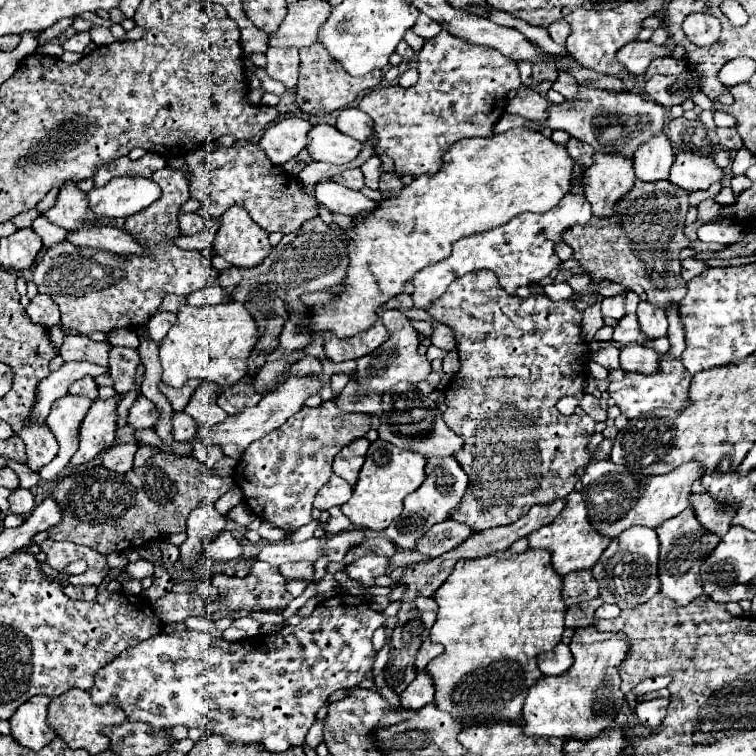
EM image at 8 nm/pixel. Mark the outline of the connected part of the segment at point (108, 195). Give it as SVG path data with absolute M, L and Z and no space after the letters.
M119 176L89 194L89 206L97 216L127 218L161 198L161 188L145 176Z

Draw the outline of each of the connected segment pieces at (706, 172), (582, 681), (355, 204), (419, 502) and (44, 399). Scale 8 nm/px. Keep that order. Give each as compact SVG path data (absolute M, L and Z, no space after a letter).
M679 152L671 166L669 180L683 190L707 190L711 184L723 180L725 172L709 156L697 156L693 152Z
M595 626L577 628L569 648L575 658L573 666L561 676L541 676L541 680L533 684L533 688L529 688L529 696L525 698L525 706L523 706L523 732L529 736L557 736L557 738L589 740L609 728L611 718L619 714L625 702L625 694L619 690L619 684L621 684L619 664L627 656L627 650L629 650L629 640L625 636L599 632Z
M323 178L315 186L317 200L329 208L331 212L345 214L345 216L367 216L377 210L377 202L365 198L361 192L349 190L329 178Z
M447 456L447 458L427 458L427 466L425 466L425 482L405 498L405 508L403 514L393 520L393 524L389 524L389 528L385 528L383 536L389 538L397 548L401 550L415 550L417 540L437 522L449 520L453 508L457 508L457 504L461 504L467 488L469 488L469 476L465 474L465 470L461 468L461 464L457 464L455 458Z
M65 362L59 370L51 372L45 380L41 380L37 384L37 398L33 408L29 410L29 416L25 420L25 424L45 424L45 418L51 410L51 404L67 394L67 388L83 378L85 374L89 376L99 376L105 374L107 368L97 366L97 364L89 364L89 362Z

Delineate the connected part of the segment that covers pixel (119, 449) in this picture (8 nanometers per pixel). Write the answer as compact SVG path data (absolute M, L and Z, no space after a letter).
M119 444L119 446L111 446L107 452L101 454L101 462L105 468L125 474L133 468L133 456L137 452L137 444Z

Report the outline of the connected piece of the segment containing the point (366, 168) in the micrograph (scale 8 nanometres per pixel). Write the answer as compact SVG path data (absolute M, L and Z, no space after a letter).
M371 156L363 166L361 166L361 172L365 176L365 184L371 188L371 190L377 190L377 184L379 184L379 178L383 174L383 166L381 166L381 160L377 156Z

